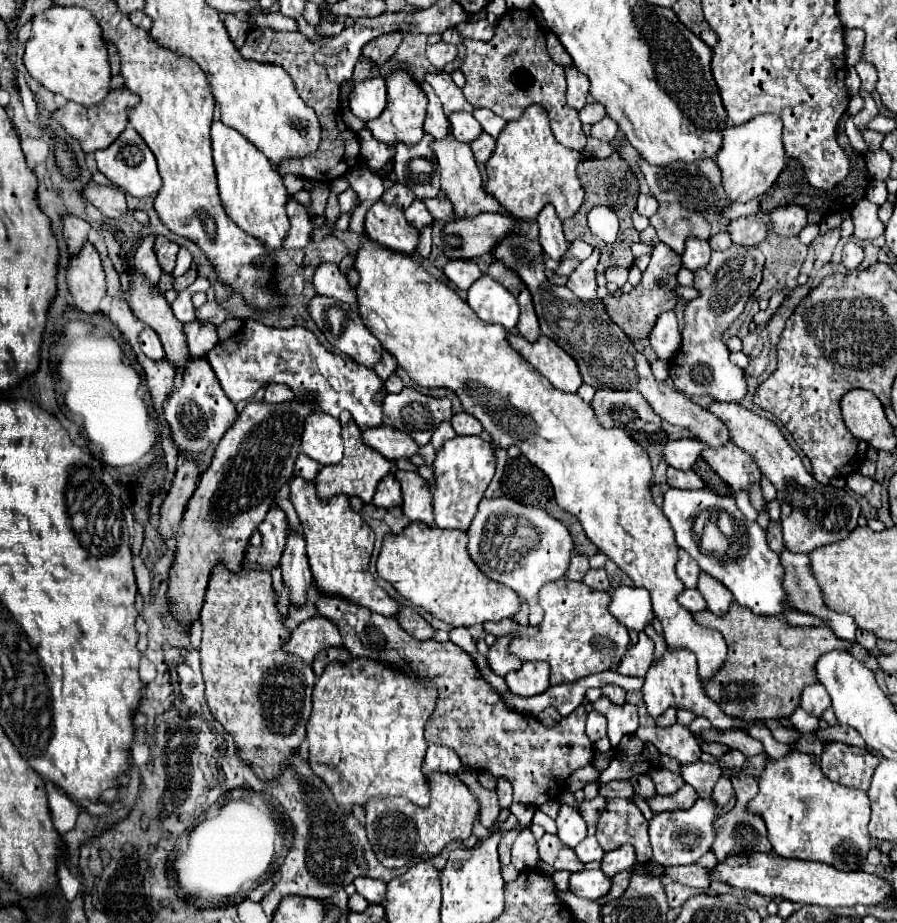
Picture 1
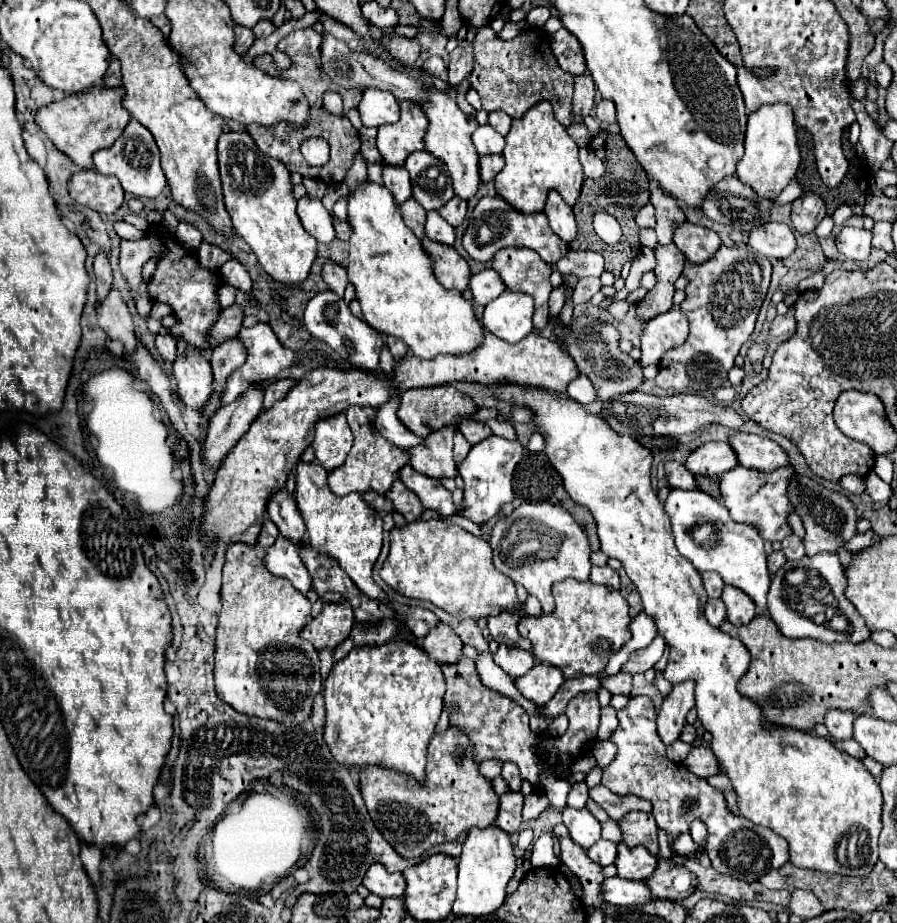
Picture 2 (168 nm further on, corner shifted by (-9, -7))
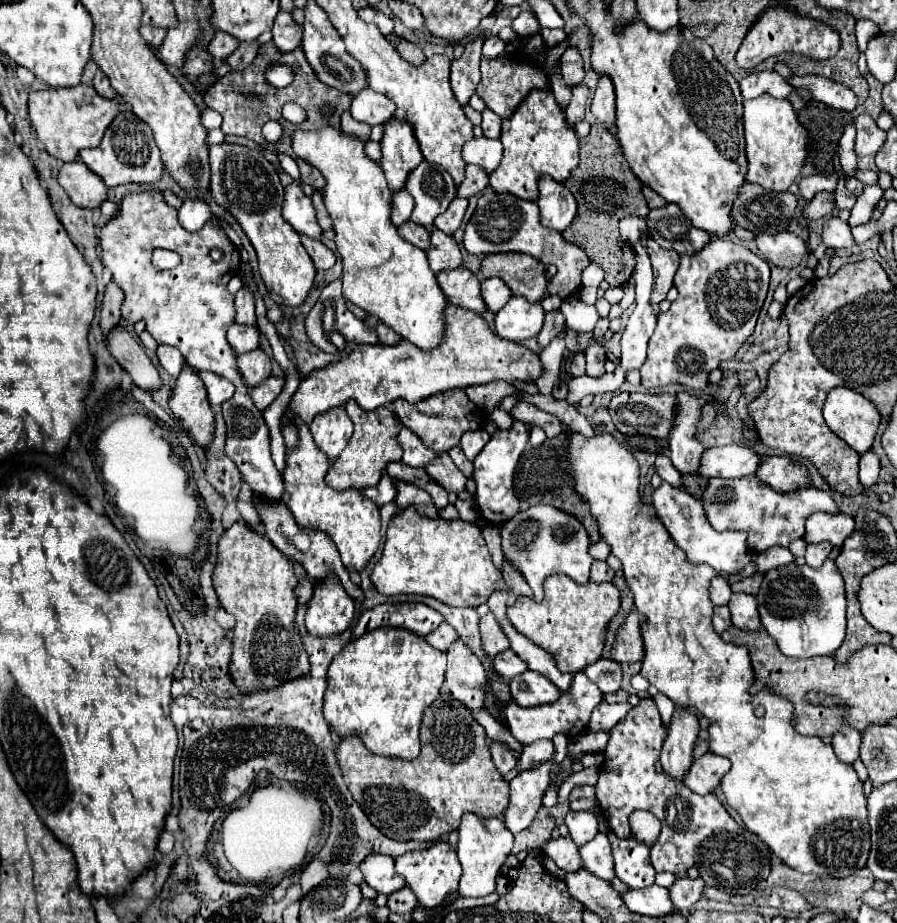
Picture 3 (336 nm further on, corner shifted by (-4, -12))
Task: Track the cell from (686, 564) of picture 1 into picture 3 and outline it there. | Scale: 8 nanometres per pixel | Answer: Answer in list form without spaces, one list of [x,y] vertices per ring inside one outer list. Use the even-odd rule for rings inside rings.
[[[713,577],[711,579],[711,587],[709,587],[709,595],[711,595],[711,601],[713,605],[727,605],[729,597],[731,597],[731,587],[725,579],[721,577]]]

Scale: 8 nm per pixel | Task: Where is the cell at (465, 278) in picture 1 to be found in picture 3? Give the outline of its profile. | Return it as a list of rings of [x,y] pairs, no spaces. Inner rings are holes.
[[[491,277],[481,283],[481,295],[487,311],[497,313],[511,299],[511,289],[507,289],[507,285],[499,277]]]

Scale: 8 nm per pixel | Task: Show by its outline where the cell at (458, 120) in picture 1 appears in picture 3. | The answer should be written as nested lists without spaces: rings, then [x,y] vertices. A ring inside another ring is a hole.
[[[487,137],[471,139],[463,147],[463,159],[465,159],[465,163],[479,165],[479,167],[487,169],[487,173],[491,173],[499,165],[501,157],[503,157],[503,145],[501,145],[501,141],[493,141],[493,139],[487,139]]]

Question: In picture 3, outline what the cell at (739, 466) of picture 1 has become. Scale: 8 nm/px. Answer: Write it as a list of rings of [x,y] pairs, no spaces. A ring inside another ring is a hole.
[[[755,475],[741,479],[713,479],[703,493],[703,507],[711,525],[719,531],[741,529],[749,533],[749,549],[759,553],[769,547],[789,547],[791,541],[805,537],[805,521],[809,515],[823,511],[839,515],[841,509],[827,491],[817,487],[801,487],[791,493],[777,493]]]

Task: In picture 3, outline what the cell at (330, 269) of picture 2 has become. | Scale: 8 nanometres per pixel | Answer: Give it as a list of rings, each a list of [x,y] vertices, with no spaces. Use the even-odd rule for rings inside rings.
[[[301,235],[301,243],[307,249],[307,253],[311,255],[311,259],[313,259],[313,263],[315,263],[317,269],[331,269],[335,265],[333,251],[327,249],[321,241],[313,241],[313,239]]]

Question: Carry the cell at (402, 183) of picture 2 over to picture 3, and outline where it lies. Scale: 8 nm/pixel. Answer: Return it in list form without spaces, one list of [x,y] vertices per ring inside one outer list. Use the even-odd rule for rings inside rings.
[[[399,189],[393,193],[393,203],[391,203],[391,221],[393,225],[401,225],[411,217],[413,211],[413,197],[407,193],[407,189]]]

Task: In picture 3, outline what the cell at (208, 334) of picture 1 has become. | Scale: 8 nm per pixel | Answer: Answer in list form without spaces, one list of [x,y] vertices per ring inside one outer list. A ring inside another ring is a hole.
[[[245,287],[235,295],[235,323],[237,325],[251,325],[251,327],[257,325],[255,301]]]

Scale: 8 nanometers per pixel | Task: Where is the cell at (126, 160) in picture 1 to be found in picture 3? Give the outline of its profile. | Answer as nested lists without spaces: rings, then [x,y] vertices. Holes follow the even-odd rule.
[[[121,111],[113,119],[113,123],[109,125],[99,147],[83,149],[79,153],[79,157],[93,173],[97,173],[105,181],[107,187],[117,187],[117,185],[125,185],[125,183],[151,185],[151,183],[157,183],[163,175],[161,155],[153,141],[151,129],[139,117],[133,117],[133,113],[129,113],[129,111]]]

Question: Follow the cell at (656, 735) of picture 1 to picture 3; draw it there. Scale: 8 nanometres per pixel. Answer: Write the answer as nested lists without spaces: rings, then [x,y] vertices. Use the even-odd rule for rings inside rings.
[[[711,751],[705,753],[699,759],[693,759],[689,771],[685,773],[683,783],[693,791],[693,793],[711,793],[719,787],[721,777],[731,769],[731,761],[727,761],[721,755],[713,755]]]

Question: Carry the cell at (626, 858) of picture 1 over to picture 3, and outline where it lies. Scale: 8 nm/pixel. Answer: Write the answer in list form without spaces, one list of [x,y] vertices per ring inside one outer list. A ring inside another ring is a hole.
[[[609,833],[609,843],[615,857],[615,875],[631,889],[641,889],[655,883],[655,869],[649,861],[649,847],[633,839],[619,839],[615,833]]]

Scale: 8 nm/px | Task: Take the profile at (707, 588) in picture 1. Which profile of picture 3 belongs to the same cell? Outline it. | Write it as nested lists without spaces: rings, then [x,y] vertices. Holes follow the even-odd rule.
[[[733,593],[727,607],[731,611],[731,621],[737,629],[757,631],[761,627],[759,613],[757,613],[757,601],[755,601],[753,595]]]

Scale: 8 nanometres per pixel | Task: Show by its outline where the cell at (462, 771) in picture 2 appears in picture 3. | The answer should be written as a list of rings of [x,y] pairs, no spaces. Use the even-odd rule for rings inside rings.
[[[439,695],[437,701],[425,711],[421,729],[421,753],[417,761],[377,757],[369,753],[365,745],[361,745],[361,739],[343,739],[337,747],[337,757],[343,779],[359,807],[385,837],[395,841],[431,843],[437,841],[443,833],[457,829],[465,813],[475,813],[477,817],[485,819],[499,817],[509,803],[509,785],[503,781],[503,777],[497,773],[497,767],[493,765],[485,729],[473,719],[467,707],[453,697]]]

